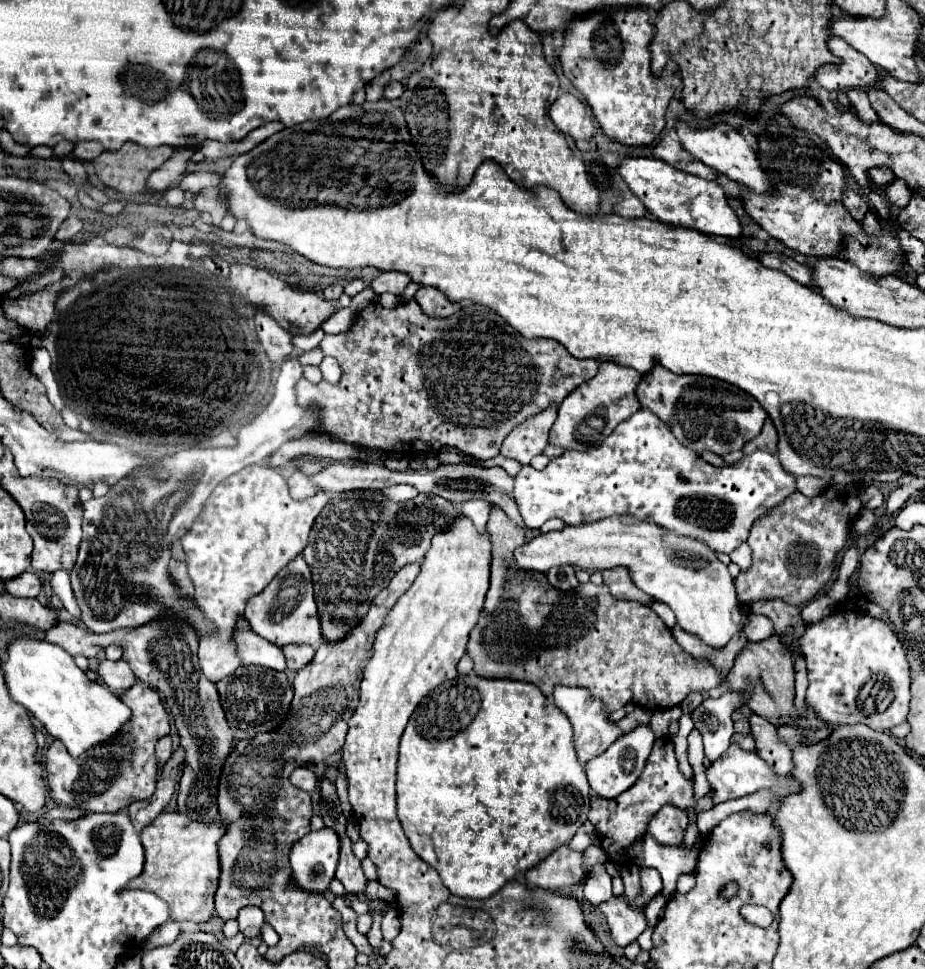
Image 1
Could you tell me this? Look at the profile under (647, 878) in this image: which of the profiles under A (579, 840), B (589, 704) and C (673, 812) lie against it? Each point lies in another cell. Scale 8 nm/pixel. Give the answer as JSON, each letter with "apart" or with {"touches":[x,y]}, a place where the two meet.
{"A":"apart","B":"apart","C":"apart"}

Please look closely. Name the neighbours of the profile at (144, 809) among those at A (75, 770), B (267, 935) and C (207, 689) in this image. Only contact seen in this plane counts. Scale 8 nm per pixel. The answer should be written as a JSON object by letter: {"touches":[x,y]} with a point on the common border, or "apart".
{"A":{"touches":[145,798]},"B":"apart","C":{"touches":[181,767]}}

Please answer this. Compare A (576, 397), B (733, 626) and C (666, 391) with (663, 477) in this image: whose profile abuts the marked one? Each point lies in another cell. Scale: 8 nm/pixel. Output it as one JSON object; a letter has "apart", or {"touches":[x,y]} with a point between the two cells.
{"A":{"touches":[605,438]},"B":{"touches":[652,520]},"C":{"touches":[671,430]}}

